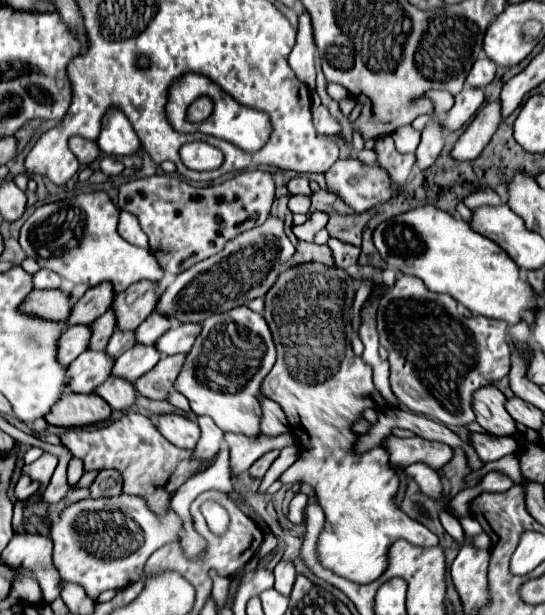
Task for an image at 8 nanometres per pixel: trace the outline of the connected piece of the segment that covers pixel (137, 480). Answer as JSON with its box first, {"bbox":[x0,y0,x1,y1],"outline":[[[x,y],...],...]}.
{"bbox":[59,412,209,504],"outline":[[[127,412],[119,420],[95,430],[67,430],[59,434],[59,440],[75,458],[83,460],[85,472],[107,468],[117,470],[123,478],[123,494],[143,496],[147,504],[151,504],[151,500],[163,500],[163,490],[177,490],[209,462],[197,458],[193,450],[175,448],[171,442],[163,440],[153,420],[135,412]]]}

